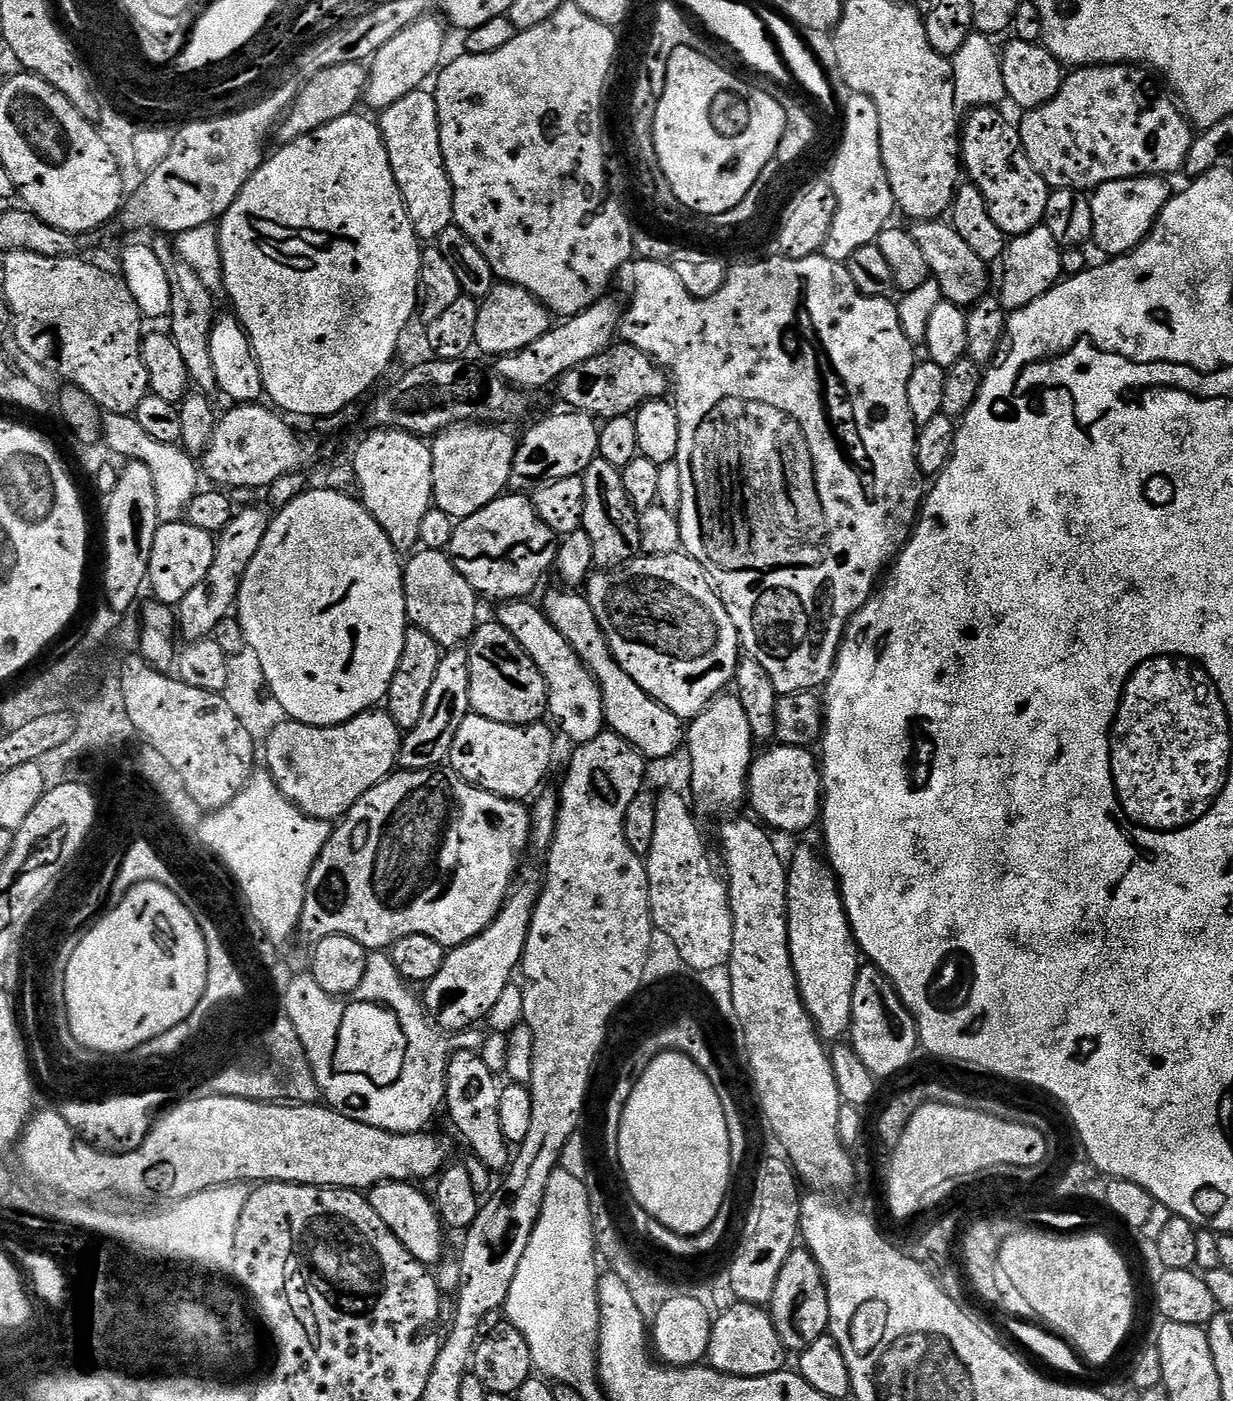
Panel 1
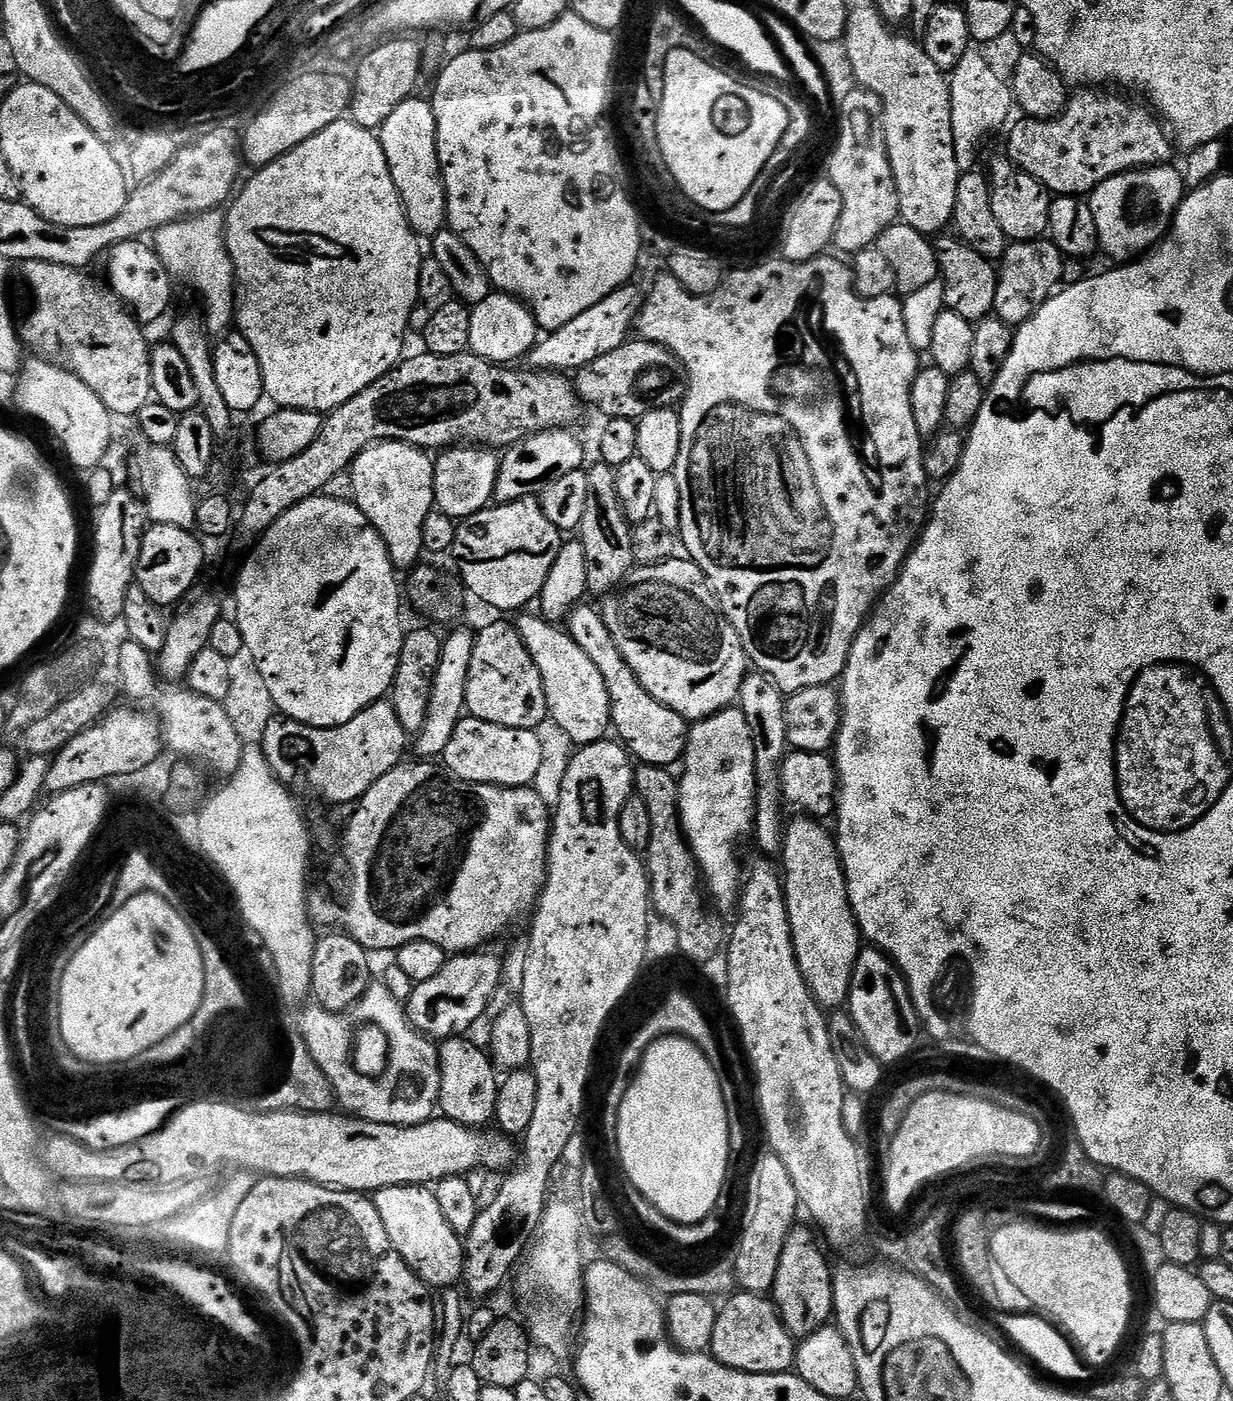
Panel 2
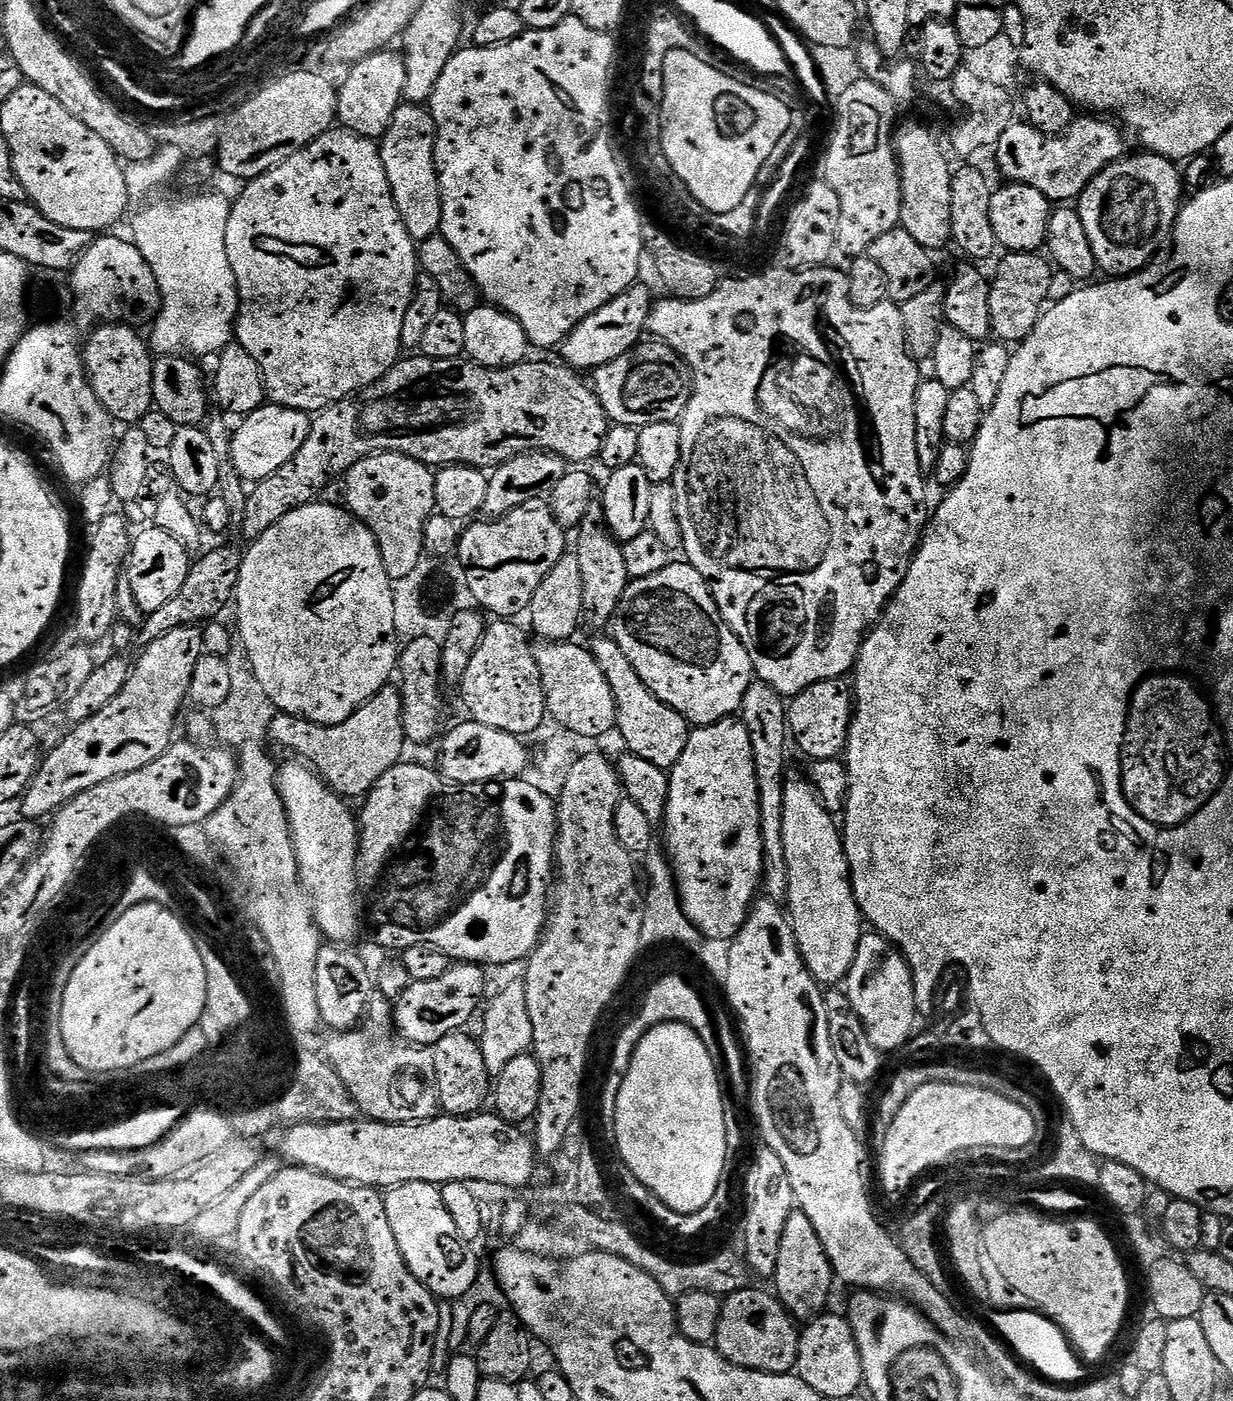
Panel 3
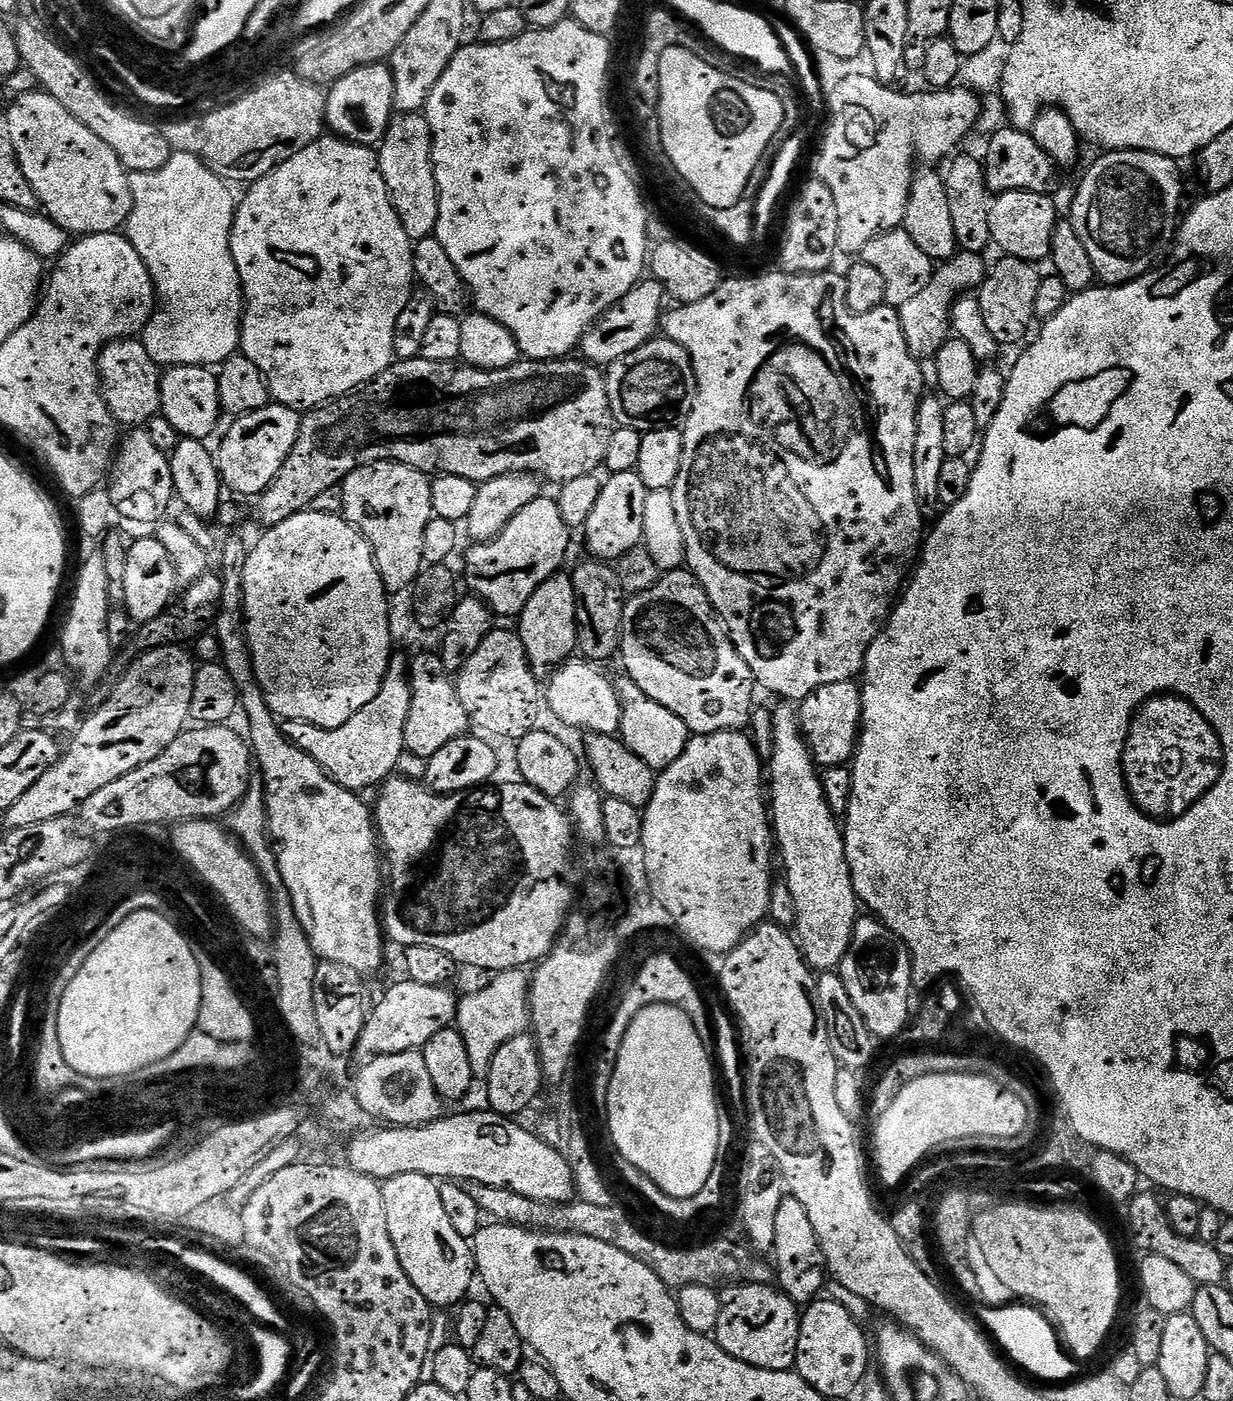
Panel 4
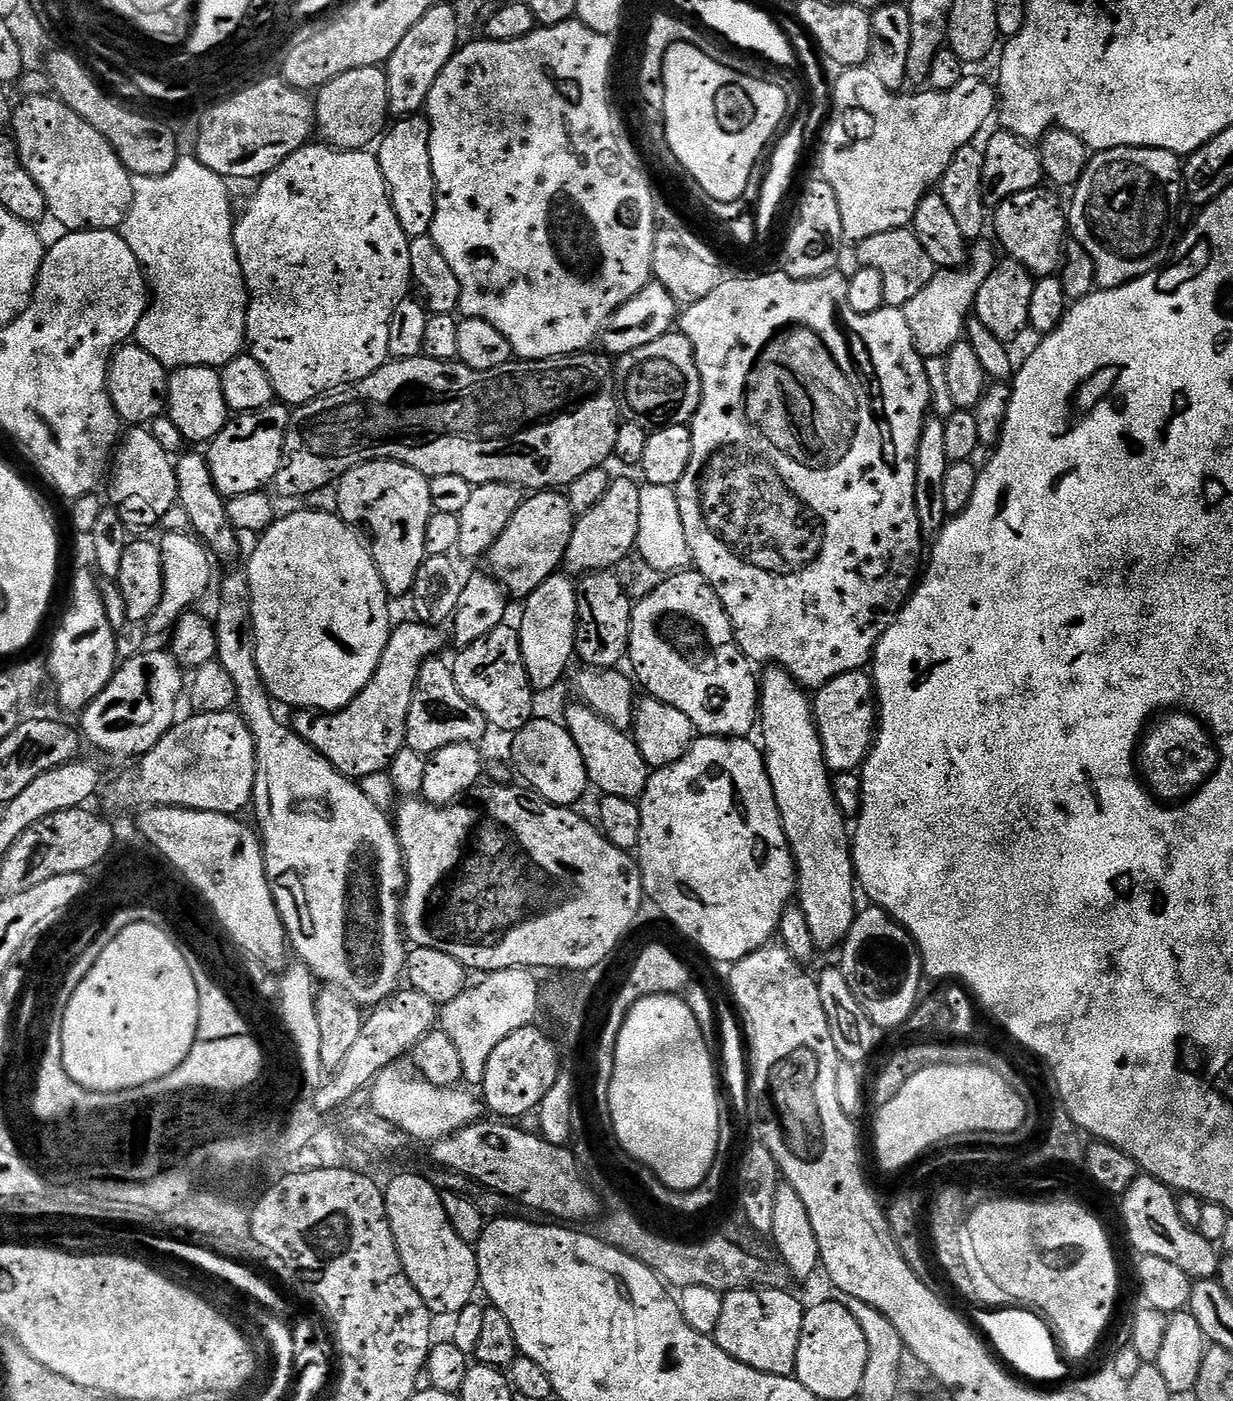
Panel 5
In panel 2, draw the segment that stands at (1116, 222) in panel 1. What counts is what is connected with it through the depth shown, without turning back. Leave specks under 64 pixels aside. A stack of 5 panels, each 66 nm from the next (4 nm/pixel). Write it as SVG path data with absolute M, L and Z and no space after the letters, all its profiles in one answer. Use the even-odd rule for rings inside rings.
M1157 166L1155 168L1135 168L1133 172L1123 172L1117 176L1106 178L1087 197L1090 210L1094 214L1094 226L1098 226L1100 239L1099 251L1105 252L1112 262L1132 262L1149 253L1165 236L1172 226L1172 220L1180 209L1180 202L1186 195L1184 177L1172 166Z

